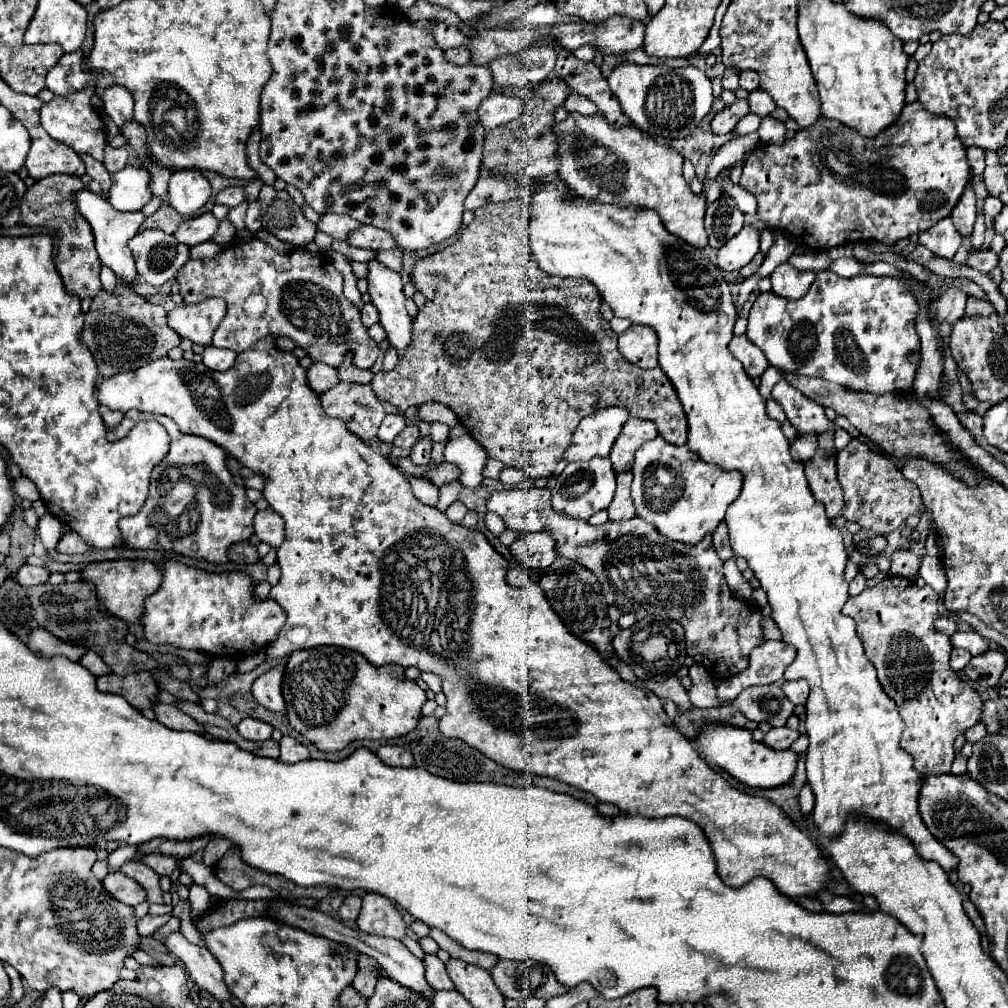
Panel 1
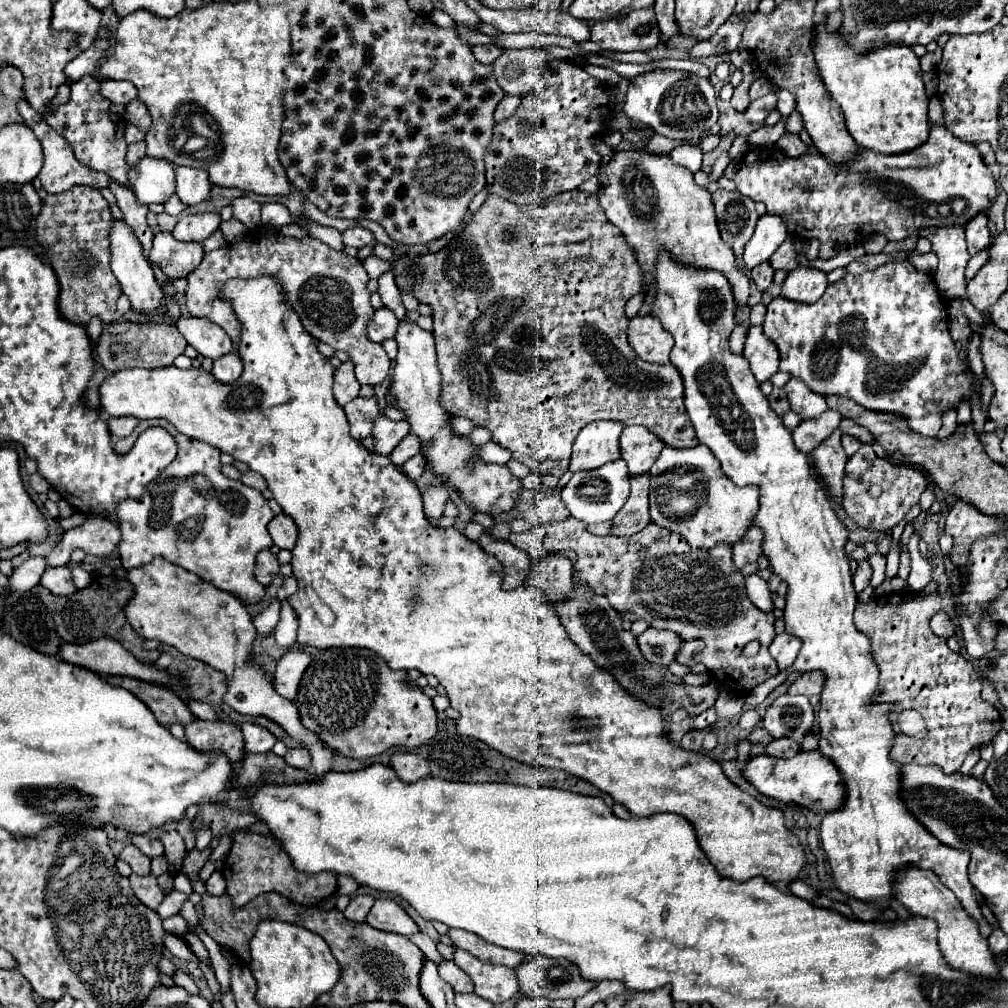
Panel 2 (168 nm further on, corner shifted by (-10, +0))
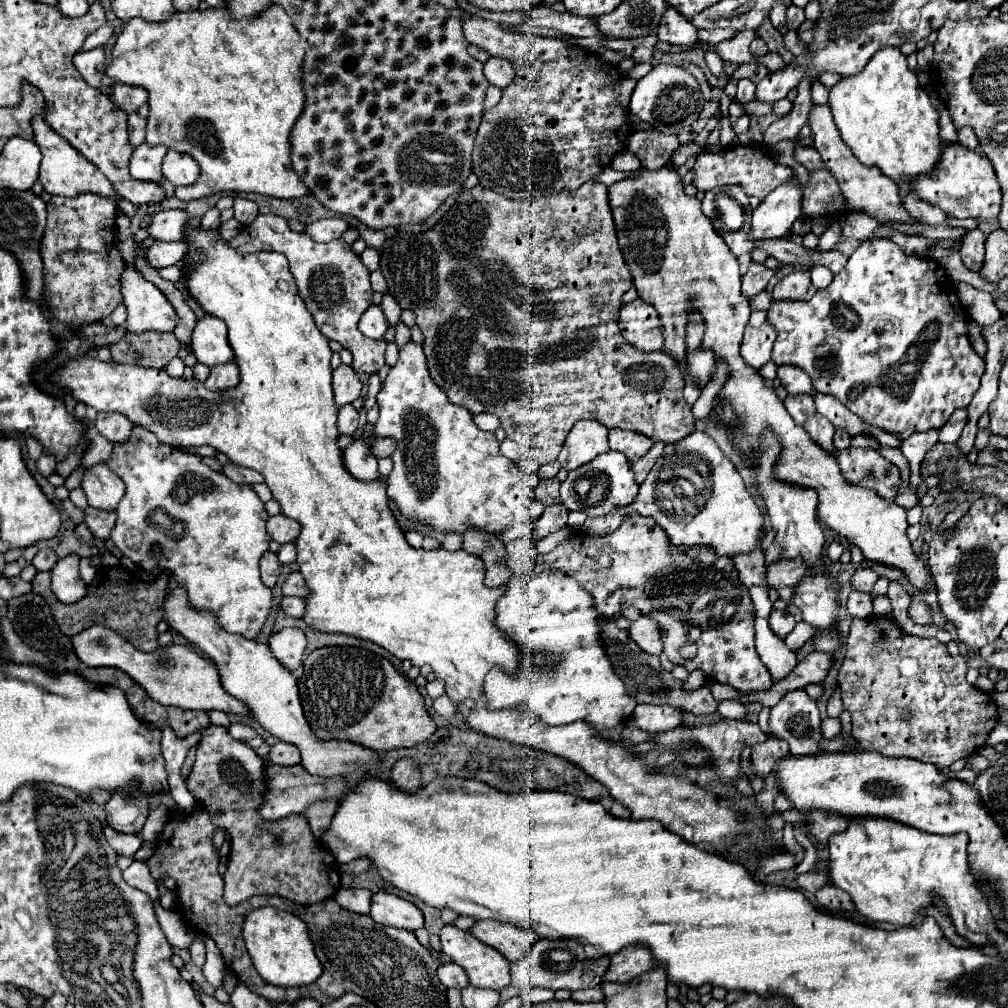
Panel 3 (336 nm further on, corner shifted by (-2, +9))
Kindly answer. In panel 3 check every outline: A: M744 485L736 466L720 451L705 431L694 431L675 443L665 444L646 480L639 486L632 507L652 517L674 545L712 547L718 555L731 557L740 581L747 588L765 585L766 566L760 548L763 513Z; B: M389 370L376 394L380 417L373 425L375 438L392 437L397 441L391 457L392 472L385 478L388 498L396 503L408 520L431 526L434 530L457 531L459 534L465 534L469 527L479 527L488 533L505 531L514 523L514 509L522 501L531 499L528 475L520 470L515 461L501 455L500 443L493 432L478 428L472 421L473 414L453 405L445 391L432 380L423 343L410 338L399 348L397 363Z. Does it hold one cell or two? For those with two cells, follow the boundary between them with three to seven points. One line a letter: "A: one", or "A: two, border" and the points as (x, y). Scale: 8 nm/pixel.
A: two, border (759, 541), (746, 552), (737, 552), (731, 558)
B: one

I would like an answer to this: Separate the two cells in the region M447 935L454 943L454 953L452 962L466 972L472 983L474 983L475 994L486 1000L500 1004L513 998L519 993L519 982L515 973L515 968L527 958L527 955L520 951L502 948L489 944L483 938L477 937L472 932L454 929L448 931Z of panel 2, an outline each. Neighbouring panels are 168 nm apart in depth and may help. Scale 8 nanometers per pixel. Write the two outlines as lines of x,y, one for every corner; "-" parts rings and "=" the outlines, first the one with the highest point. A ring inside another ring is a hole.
452,928
447,935
451,938
455,948
466,950
484,962
501,964
515,969
527,958
527,955
520,951
489,944
472,932
=
455,948
452,962
466,972
474,983
475,994
500,1004
519,993
519,982
515,969
501,964
484,962
461,948

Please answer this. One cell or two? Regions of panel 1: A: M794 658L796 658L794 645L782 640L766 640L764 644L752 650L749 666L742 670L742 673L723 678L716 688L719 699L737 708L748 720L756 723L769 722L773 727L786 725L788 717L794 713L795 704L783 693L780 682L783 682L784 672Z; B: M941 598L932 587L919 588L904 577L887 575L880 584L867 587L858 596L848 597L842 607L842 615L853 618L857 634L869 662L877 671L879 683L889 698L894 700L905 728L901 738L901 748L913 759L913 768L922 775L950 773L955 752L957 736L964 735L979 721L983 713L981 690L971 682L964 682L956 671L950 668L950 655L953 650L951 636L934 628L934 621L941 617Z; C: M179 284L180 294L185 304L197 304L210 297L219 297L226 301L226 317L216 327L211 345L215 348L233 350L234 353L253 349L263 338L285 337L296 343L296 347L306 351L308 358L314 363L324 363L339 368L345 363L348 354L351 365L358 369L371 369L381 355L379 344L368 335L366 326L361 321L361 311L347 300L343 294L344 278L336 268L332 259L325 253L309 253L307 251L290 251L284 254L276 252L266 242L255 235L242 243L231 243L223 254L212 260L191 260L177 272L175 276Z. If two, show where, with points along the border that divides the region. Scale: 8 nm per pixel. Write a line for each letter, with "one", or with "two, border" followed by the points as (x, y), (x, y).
A: two, border (779, 683), (751, 685), (742, 690), (732, 700), (726, 702)
B: one
C: one

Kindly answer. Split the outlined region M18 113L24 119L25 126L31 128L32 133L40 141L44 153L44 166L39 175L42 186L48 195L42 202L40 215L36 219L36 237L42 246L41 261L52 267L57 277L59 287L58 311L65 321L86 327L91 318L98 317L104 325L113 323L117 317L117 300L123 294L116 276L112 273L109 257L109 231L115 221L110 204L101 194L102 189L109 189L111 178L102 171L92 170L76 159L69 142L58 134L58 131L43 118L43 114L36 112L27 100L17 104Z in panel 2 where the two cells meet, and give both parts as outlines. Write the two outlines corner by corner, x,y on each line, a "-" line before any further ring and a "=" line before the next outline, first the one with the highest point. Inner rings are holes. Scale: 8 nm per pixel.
21,100
17,104
18,113
20,117
24,119
25,126
31,128
32,133
40,141
40,144
44,153
44,166
39,175
39,179
42,182
42,186
48,194
61,194
71,190
73,186
91,186
98,190
109,189
109,182
111,178
102,171
92,170
88,166
84,166
76,159
74,152
72,151
69,142
58,134
58,131
49,124
43,118
43,114
36,112
32,106
29,105
27,100
=
73,186
61,194
48,194
42,202
36,237
42,246
41,261
56,274
58,311
65,321
86,327
96,316
104,325
117,317
117,300
123,292
112,273
109,257
109,231
114,221
109,202
91,186

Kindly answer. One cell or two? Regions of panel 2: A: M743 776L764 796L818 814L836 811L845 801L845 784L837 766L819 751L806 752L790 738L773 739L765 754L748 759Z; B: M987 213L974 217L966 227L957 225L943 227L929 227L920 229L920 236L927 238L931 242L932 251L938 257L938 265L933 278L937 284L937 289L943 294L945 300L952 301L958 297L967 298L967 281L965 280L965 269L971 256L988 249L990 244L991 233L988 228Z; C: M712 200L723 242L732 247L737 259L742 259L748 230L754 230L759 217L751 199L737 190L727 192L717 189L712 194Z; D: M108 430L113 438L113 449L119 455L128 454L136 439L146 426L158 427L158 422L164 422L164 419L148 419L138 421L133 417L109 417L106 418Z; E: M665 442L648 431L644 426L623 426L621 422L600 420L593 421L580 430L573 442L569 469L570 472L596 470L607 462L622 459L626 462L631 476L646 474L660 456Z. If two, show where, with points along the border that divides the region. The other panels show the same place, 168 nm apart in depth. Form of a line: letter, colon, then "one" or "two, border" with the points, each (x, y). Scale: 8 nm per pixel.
A: two, border (801, 750), (787, 758), (764, 754)
B: two, border (965, 227), (966, 249), (970, 256)
C: one
D: two, border (139, 421), (125, 437), (113, 439)
E: two, border (625, 427), (618, 438), (618, 449), (621, 458)

